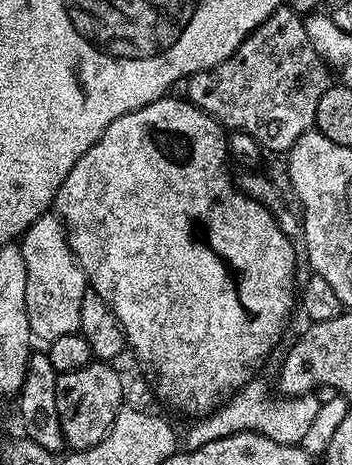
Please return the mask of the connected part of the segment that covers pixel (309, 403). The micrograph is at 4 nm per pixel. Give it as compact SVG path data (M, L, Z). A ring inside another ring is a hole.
M261 379L249 381L247 385L242 386L241 389L235 392L234 396L223 401L217 409L201 418L202 421L190 433L191 446L197 447L204 443L212 443L216 439L228 439L237 433L259 433L268 439L276 439L276 443L284 443L285 445L301 445L304 435L308 432L308 427L315 422L316 413L319 404L314 393L303 393L301 396L288 397L279 395L272 391L265 385Z

